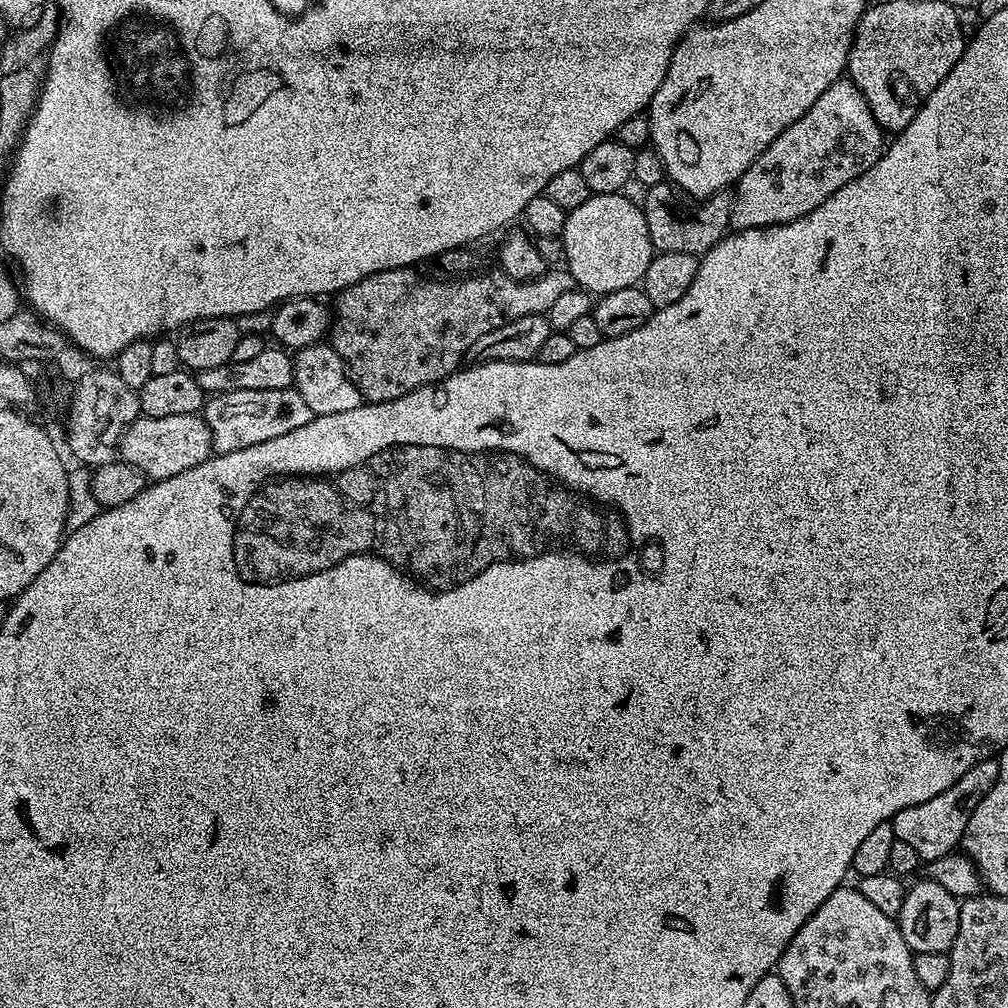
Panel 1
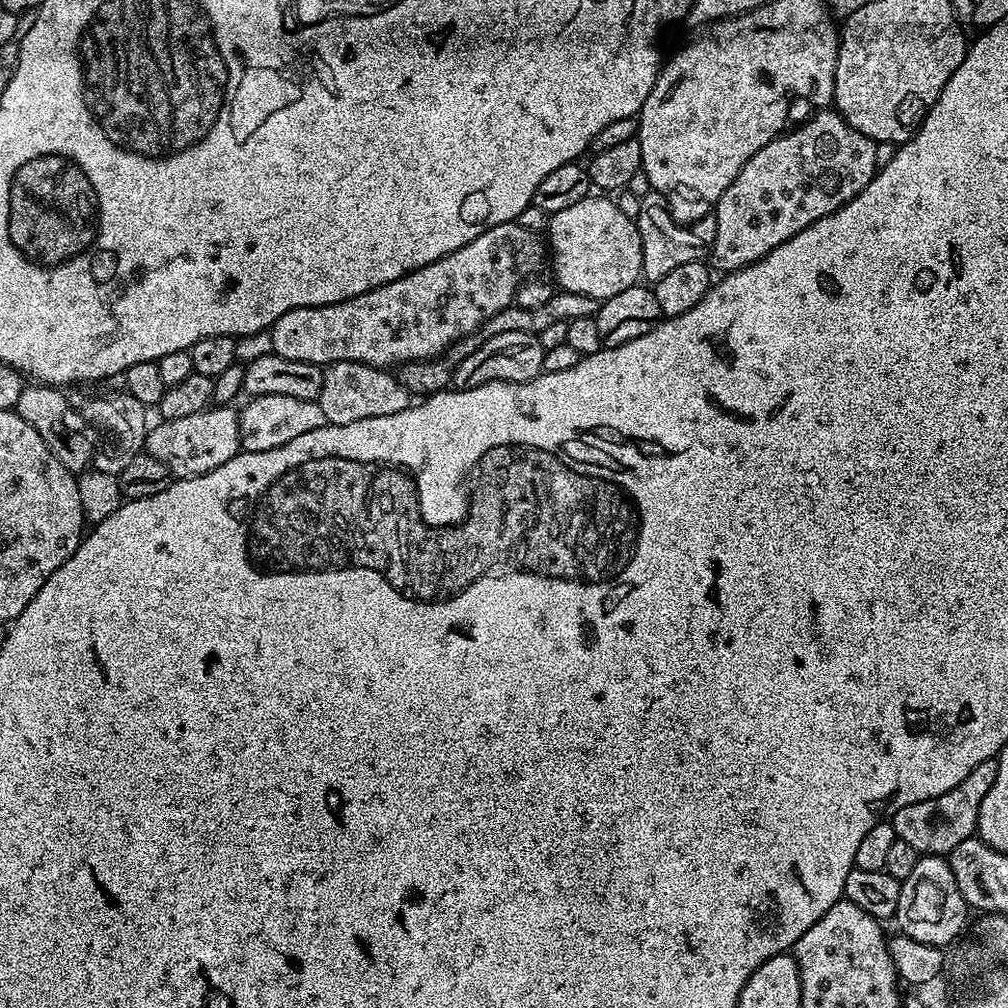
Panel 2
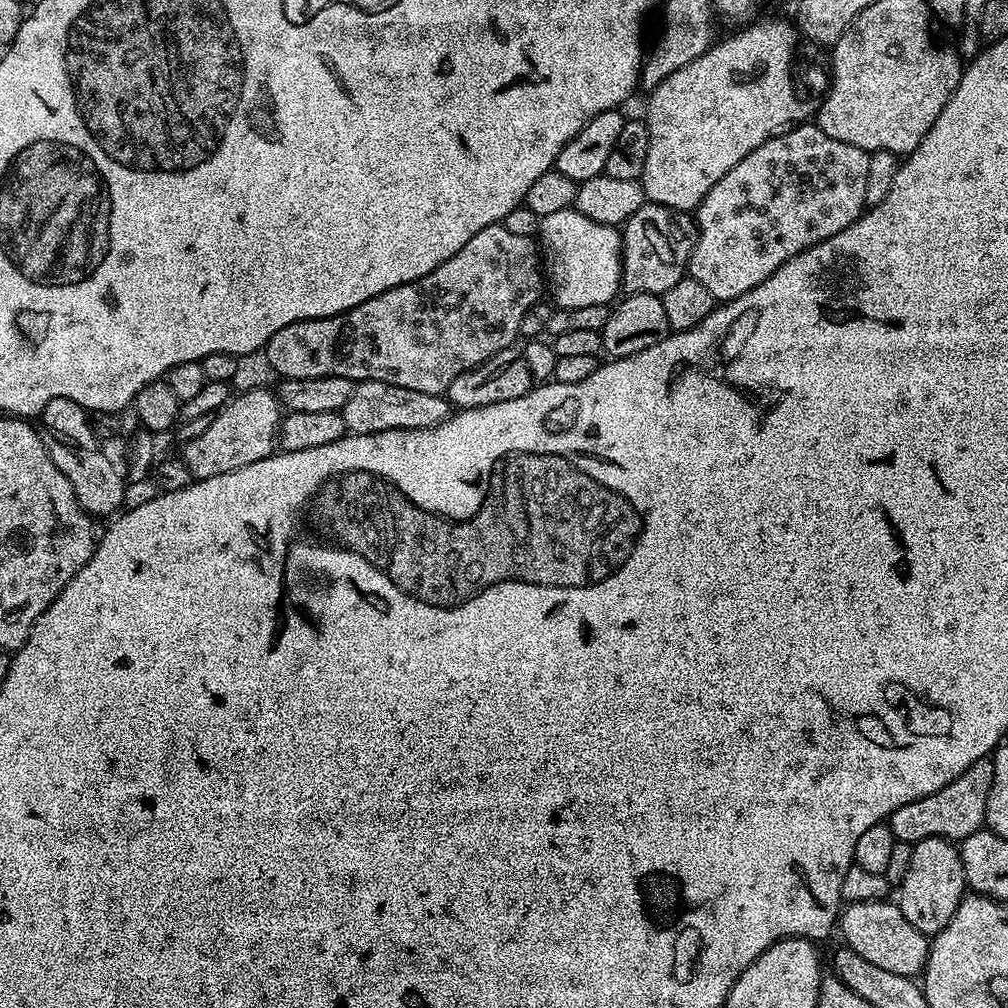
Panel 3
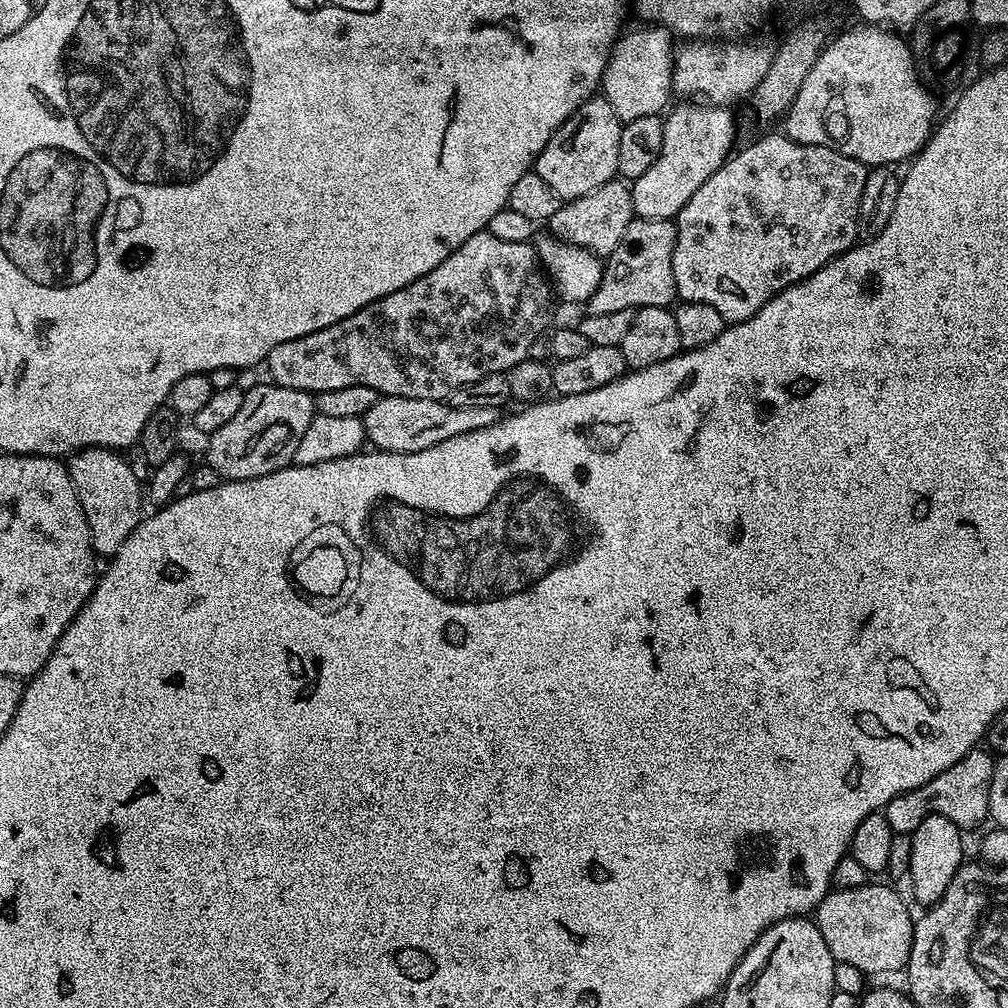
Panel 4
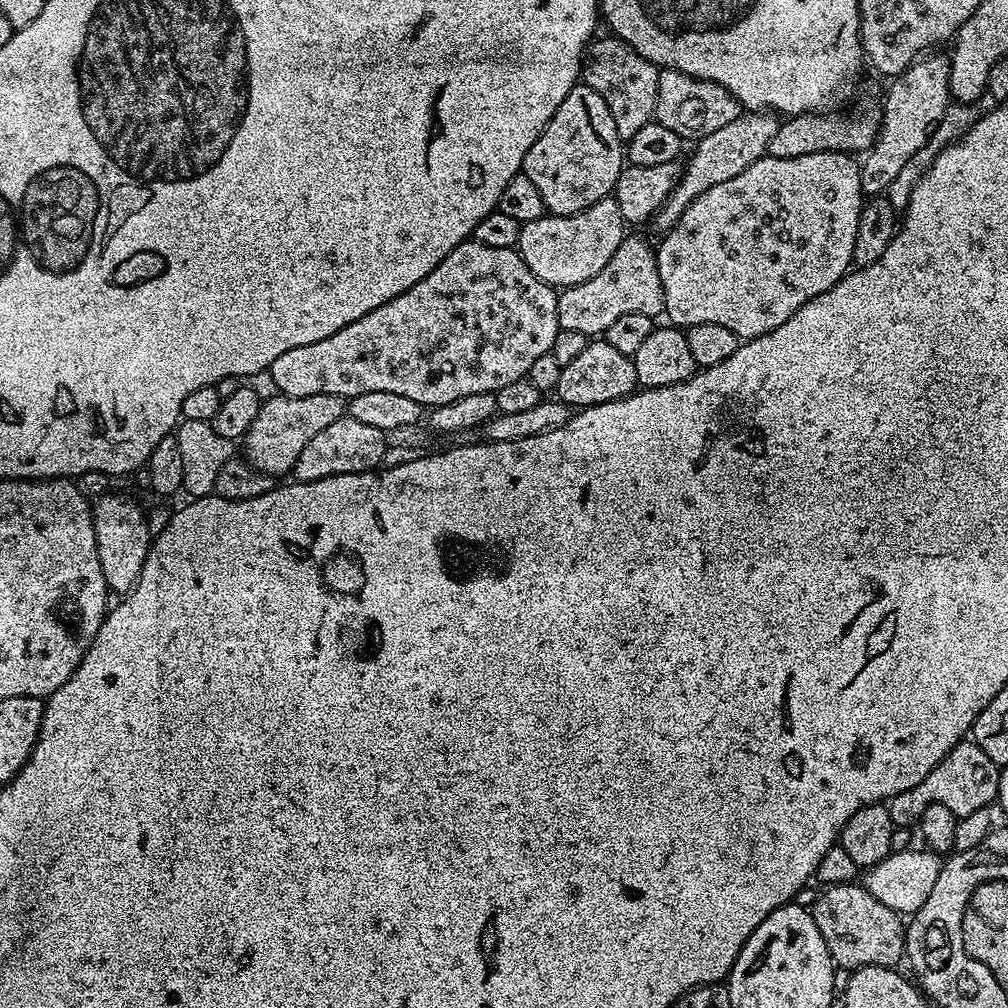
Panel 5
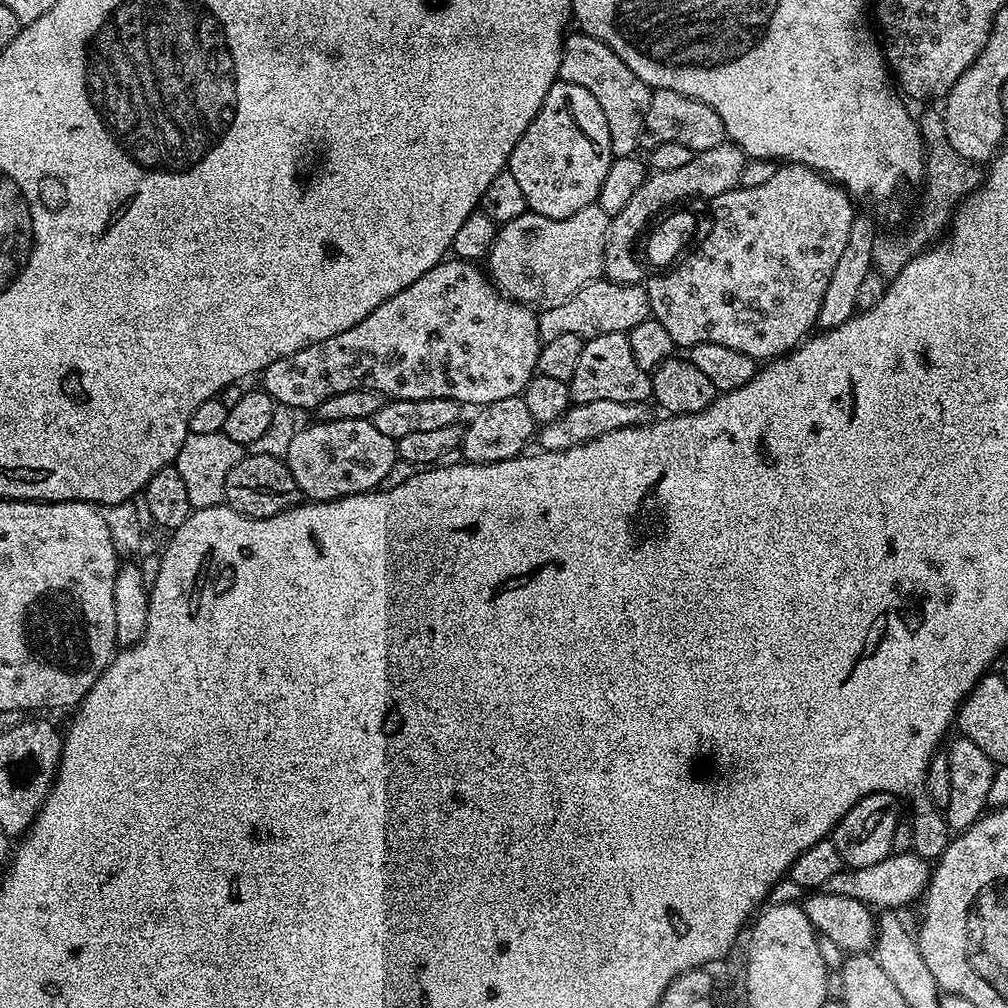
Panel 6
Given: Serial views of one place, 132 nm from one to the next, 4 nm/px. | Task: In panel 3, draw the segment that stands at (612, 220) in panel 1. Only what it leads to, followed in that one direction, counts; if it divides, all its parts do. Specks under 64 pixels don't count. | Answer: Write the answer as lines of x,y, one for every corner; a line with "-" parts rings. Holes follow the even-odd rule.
575,207
557,210
554,214
540,217
538,248
542,253
542,271
546,277
546,288
550,296
552,292
551,299
557,309
611,305
617,299
616,291
621,291
624,274
624,241
619,227
594,222
594,218
586,218
586,214
577,212

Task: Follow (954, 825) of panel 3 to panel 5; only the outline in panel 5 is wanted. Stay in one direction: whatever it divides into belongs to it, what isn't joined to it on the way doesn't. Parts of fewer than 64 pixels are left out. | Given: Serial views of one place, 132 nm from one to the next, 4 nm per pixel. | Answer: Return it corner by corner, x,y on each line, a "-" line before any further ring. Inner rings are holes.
965,738
959,744
953,744
950,754
918,782
910,790
902,790
902,794
894,794
887,801
886,807
893,825
898,828
909,828
919,825
926,806
937,803
946,806
946,810
953,812
956,817
972,816
980,812
988,803
995,801
998,797
998,786
1000,785
1001,765
994,763
987,754
982,751
972,739

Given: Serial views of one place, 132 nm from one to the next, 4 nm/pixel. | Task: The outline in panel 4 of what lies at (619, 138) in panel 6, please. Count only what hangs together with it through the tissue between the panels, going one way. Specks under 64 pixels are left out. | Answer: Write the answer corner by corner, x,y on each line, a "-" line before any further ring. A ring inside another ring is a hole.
640,27
644,28
638,29
637,32
626,33
625,31
612,45
606,70
600,79
599,91
604,100
610,102
614,114
618,114
622,122
634,118
660,116
669,107
668,99
673,99
674,96
672,91
674,37
666,28

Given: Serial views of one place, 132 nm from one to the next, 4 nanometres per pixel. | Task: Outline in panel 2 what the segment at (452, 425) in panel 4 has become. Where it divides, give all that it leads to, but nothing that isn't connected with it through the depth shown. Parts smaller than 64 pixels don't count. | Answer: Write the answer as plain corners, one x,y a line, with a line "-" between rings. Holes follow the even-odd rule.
338,362
324,368
318,402
327,423
346,426
350,422
362,422
362,418
383,418
385,414
406,410
410,407
410,393
391,371
358,362

